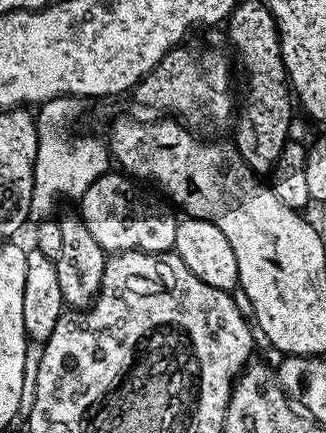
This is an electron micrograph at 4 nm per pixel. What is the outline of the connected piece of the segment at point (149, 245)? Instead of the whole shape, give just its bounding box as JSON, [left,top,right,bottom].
[78,173,179,254]

